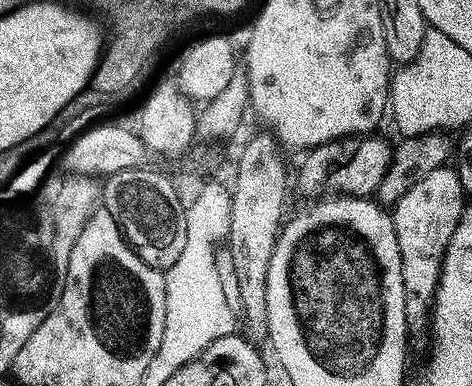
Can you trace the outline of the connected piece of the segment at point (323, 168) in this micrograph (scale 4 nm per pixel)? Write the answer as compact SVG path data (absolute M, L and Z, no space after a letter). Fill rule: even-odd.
M379 135L342 137L340 141L316 145L304 156L307 158L299 169L299 189L305 196L311 197L307 199L320 195L370 198L378 190L381 179L385 179L385 171L391 162L391 150L392 146L386 145Z

